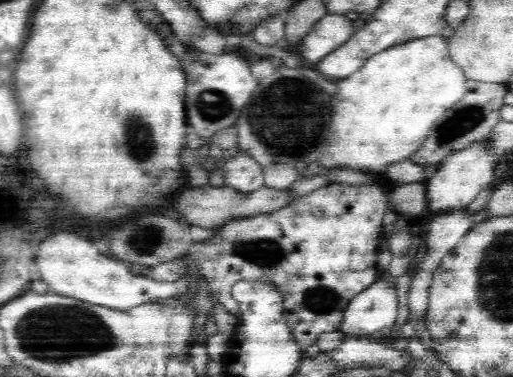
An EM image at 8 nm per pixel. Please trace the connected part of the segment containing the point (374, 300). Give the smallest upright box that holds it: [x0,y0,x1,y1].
[339,279,399,337]

